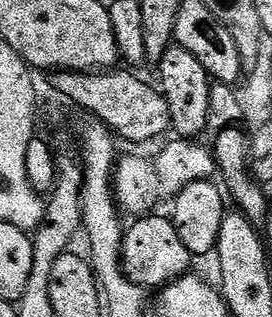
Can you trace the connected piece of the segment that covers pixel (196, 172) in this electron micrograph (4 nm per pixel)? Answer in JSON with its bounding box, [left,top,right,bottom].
[113,138,215,218]

